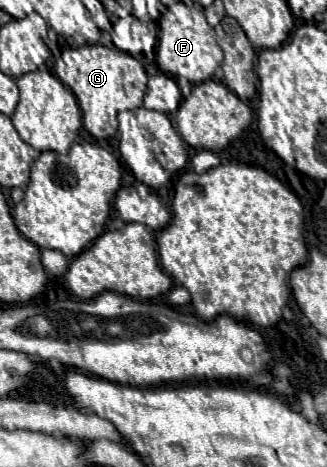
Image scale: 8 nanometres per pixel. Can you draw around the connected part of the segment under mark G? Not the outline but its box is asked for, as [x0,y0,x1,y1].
[55,45,147,139]

